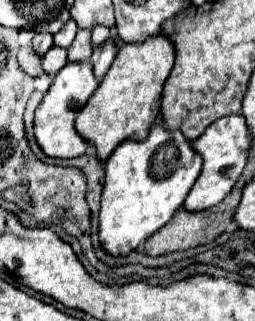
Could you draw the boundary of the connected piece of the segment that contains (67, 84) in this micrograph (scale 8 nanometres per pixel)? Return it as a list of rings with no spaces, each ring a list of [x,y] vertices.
[[[90,61],[66,63],[66,67],[60,69],[60,73],[54,77],[54,83],[50,85],[42,103],[38,105],[36,119],[34,119],[34,135],[46,157],[72,159],[72,157],[84,155],[84,151],[88,149],[88,143],[76,133],[74,119],[76,119],[78,111],[86,105],[90,95],[96,91],[96,87],[98,87],[98,81],[92,73]]]

